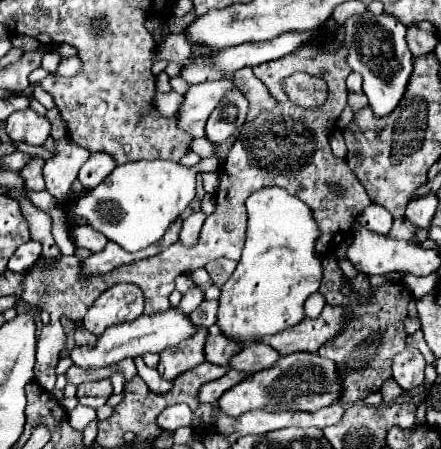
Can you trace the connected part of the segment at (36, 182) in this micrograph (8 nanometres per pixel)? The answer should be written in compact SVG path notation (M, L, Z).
M35 157L32 158L20 172L20 176L23 178L25 185L29 187L29 189L35 189L35 191L45 189L45 181L41 176L41 166L44 164L44 159Z

